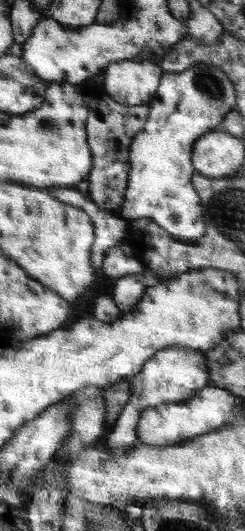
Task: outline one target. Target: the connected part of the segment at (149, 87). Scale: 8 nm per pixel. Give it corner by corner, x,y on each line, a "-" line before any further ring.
124,59
111,63
104,69
104,89
120,104
148,104
154,98
164,73
159,65
152,62

